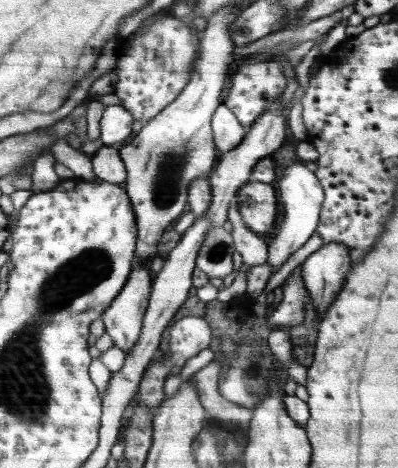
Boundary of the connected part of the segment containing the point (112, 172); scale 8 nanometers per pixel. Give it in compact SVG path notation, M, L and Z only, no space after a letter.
M106 146L91 156L93 170L99 179L113 184L126 182L126 168L118 146Z

